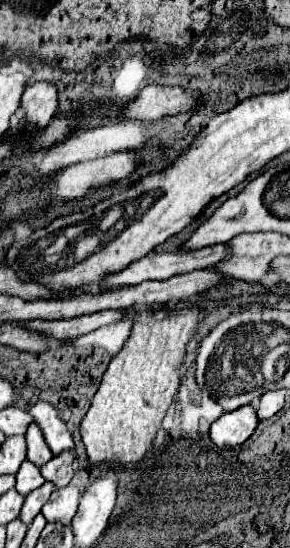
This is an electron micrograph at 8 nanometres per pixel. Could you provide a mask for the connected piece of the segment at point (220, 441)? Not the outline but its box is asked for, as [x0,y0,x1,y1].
[210,405,256,449]

